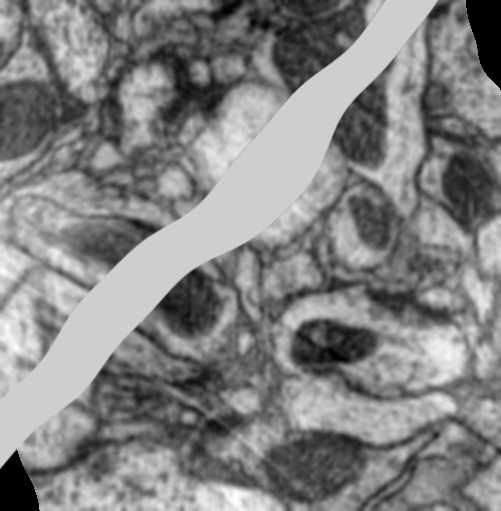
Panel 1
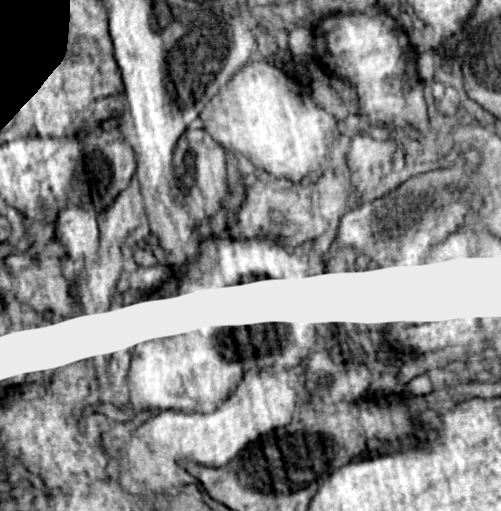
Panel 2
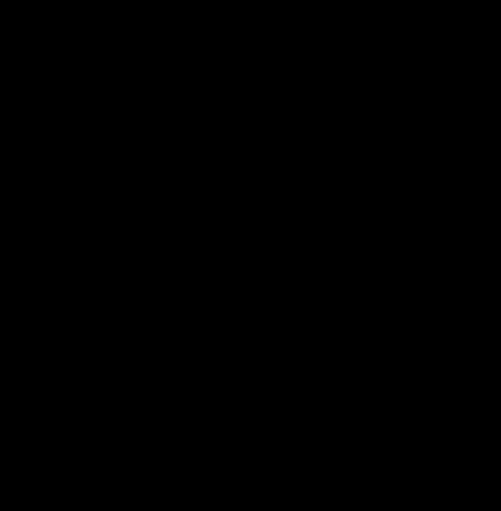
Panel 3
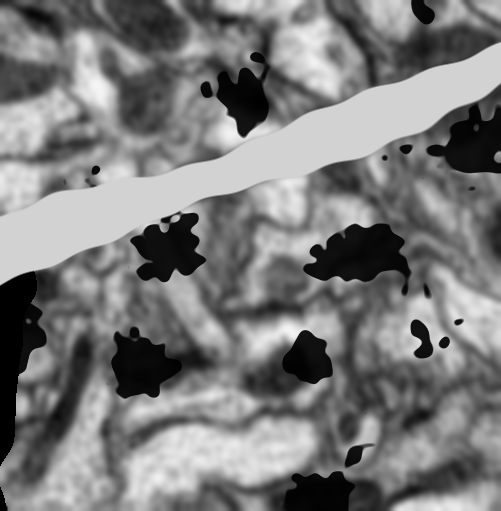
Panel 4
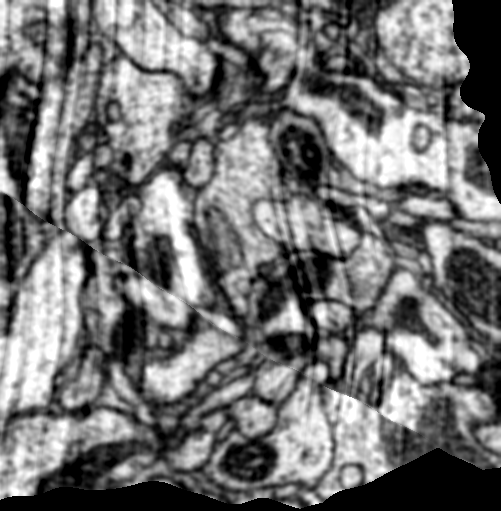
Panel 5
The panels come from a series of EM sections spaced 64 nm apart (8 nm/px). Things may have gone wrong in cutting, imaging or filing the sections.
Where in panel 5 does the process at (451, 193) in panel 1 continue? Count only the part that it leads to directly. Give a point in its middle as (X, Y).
(277, 382)

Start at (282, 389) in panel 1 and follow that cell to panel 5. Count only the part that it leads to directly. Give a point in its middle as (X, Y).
(14, 372)

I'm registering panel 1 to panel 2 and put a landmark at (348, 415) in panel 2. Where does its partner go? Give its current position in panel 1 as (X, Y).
(251, 435)

